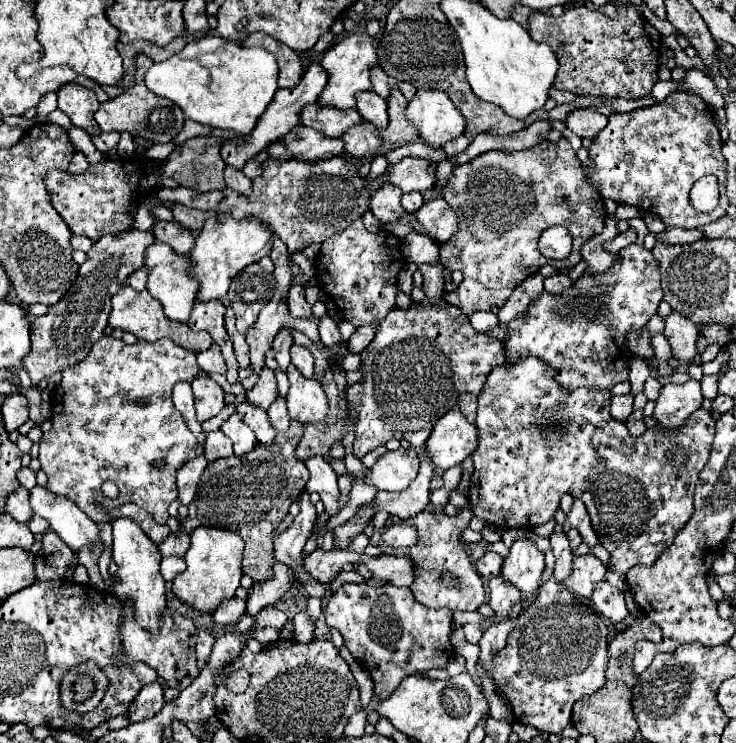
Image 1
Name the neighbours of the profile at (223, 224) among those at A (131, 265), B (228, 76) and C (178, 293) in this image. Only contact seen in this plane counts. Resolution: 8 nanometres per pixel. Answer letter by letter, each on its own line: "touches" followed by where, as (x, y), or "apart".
A: apart
B: apart
C: touches (193, 277)

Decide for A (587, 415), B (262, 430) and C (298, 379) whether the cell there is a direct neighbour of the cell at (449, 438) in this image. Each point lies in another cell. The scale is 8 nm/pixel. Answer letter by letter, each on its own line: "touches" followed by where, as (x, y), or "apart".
A: touches (478, 439)
B: apart
C: apart

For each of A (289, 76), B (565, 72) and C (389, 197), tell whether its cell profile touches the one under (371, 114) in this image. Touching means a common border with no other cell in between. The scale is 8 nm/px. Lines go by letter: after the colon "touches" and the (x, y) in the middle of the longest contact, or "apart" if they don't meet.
A: apart
B: apart
C: apart

